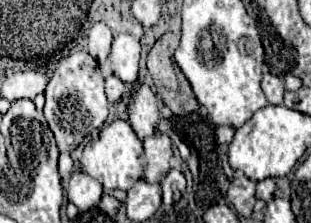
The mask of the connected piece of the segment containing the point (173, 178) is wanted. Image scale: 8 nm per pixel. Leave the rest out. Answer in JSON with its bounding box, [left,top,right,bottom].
[161,169,186,201]

